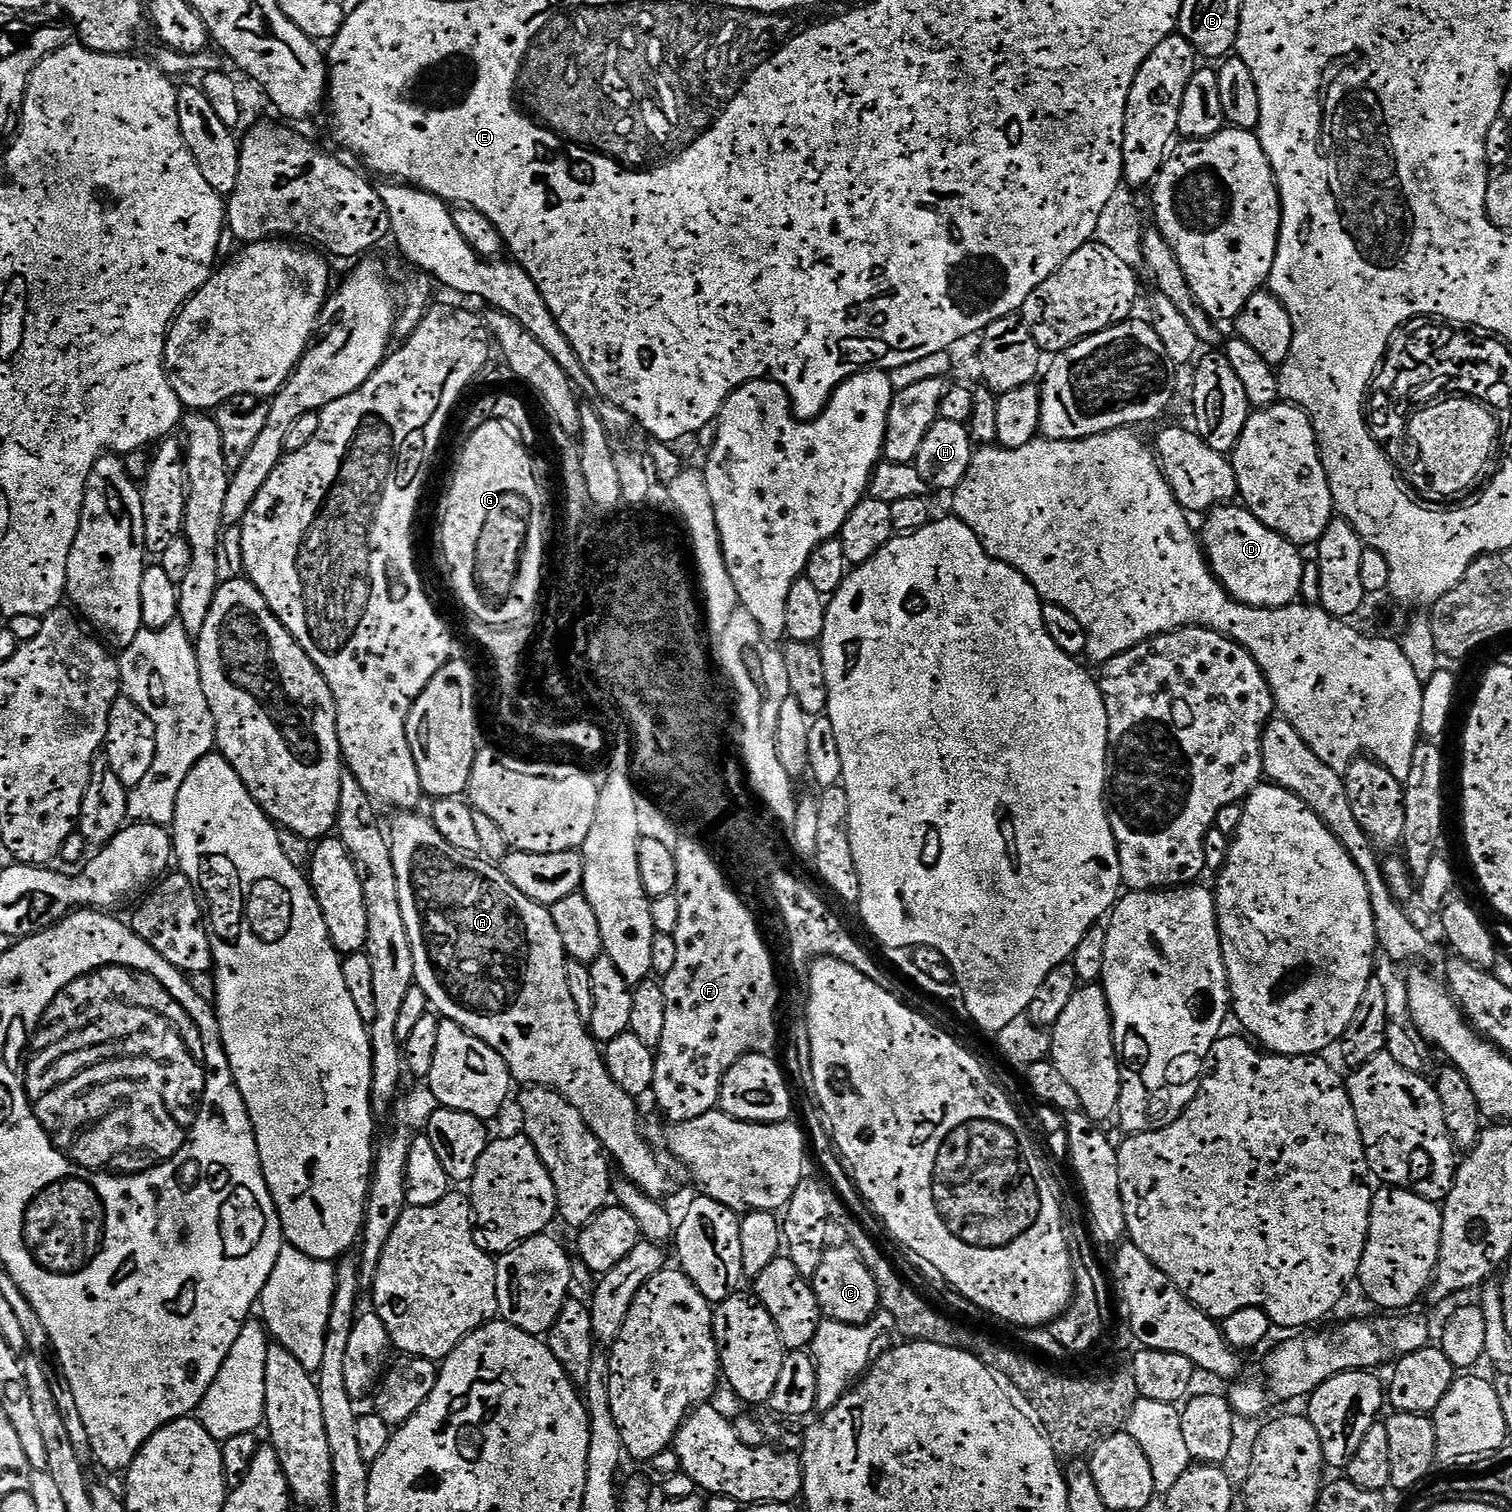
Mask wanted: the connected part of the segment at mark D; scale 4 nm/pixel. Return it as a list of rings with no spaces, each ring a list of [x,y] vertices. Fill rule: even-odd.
[[[1217,506],[1206,516],[1208,521],[1204,524],[1204,536],[1202,532],[1202,547],[1213,576],[1239,604],[1249,604],[1252,608],[1287,608],[1289,604],[1297,603],[1306,563],[1305,557],[1300,557],[1301,549],[1274,530],[1262,526],[1262,522],[1258,522],[1247,508],[1232,507],[1236,506]]]

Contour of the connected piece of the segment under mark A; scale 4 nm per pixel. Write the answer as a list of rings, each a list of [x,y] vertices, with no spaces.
[[[427,815],[398,817],[392,832],[390,828],[390,843],[393,854],[392,861],[396,867],[396,885],[400,888],[398,898],[402,910],[402,922],[408,931],[408,941],[412,944],[415,987],[420,988],[422,994],[426,994],[429,1005],[443,1019],[458,1022],[458,1026],[462,1026],[462,1030],[466,1030],[474,1039],[493,1048],[500,1055],[501,1065],[506,1069],[507,1075],[509,1072],[520,1083],[520,1086],[543,1086],[559,1092],[567,1104],[578,1110],[578,1114],[584,1119],[586,1126],[600,1141],[600,1147],[604,1149],[605,1153],[615,1163],[616,1160],[620,1163],[620,1168],[624,1171],[623,1179],[635,1184],[637,1188],[641,1188],[647,1196],[664,1198],[668,1192],[668,1172],[660,1165],[659,1158],[652,1153],[651,1146],[644,1141],[644,1136],[640,1133],[640,1120],[636,1117],[637,1101],[630,1094],[626,1094],[626,1090],[622,1090],[622,1086],[618,1086],[618,1082],[614,1082],[614,1078],[608,1076],[608,1068],[604,1064],[601,1049],[598,1047],[597,1041],[592,1039],[591,1031],[586,1027],[585,1017],[583,1020],[579,1010],[576,1009],[576,1000],[572,997],[571,986],[568,985],[568,968],[564,965],[566,953],[562,946],[562,938],[552,921],[551,911],[545,905],[526,898],[526,894],[522,894],[516,886],[510,883],[495,863],[489,862],[479,855],[476,855],[477,857],[467,856],[466,853],[460,852],[464,850],[449,844],[446,838],[442,838],[442,834],[438,834],[438,830],[432,825],[432,821]]]

